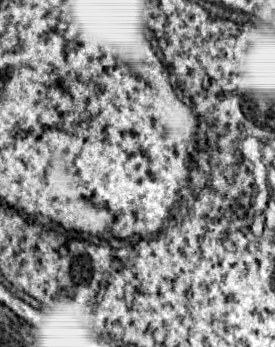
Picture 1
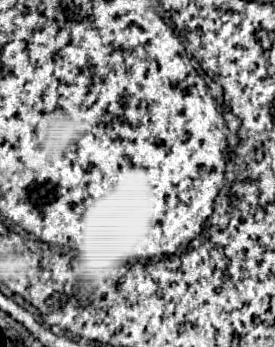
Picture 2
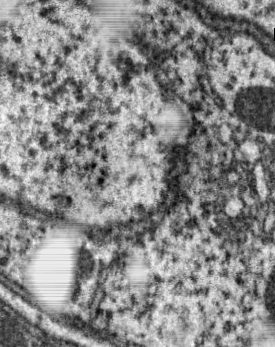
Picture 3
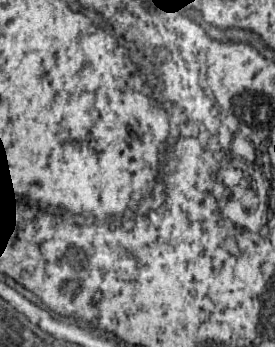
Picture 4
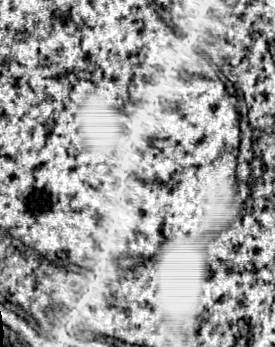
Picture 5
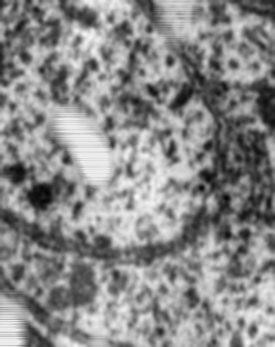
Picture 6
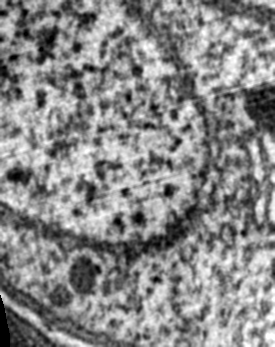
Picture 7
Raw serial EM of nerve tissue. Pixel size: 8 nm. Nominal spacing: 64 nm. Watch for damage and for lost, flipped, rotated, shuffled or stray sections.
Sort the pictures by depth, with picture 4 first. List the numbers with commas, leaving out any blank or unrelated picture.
4, 3, 1, 7, 6, 2, 5

